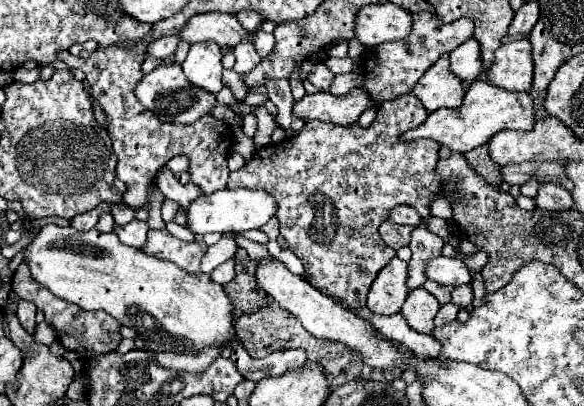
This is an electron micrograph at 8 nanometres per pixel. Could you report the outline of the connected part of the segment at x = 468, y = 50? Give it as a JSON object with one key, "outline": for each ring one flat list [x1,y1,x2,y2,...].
{"outline":[[473,37,451,51,451,69,463,81,475,81,483,73,481,47]]}

